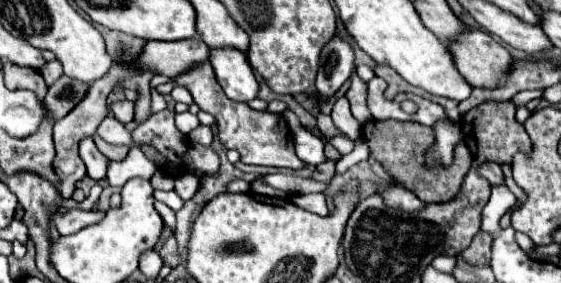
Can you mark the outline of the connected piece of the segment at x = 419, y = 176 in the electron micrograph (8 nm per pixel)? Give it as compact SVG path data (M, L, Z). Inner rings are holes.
M393 119L369 121L361 127L361 137L369 145L369 155L383 165L383 169L389 173L389 177L397 185L413 191L425 203L453 201L461 193L463 179L467 175L467 169L473 163L471 151L465 147L465 143L461 143L455 147L455 161L451 167L447 167L447 169L443 169L443 165L429 167L425 163L425 151L433 145L435 135L433 135L431 127L419 125L419 123L403 123L403 121L393 121Z

